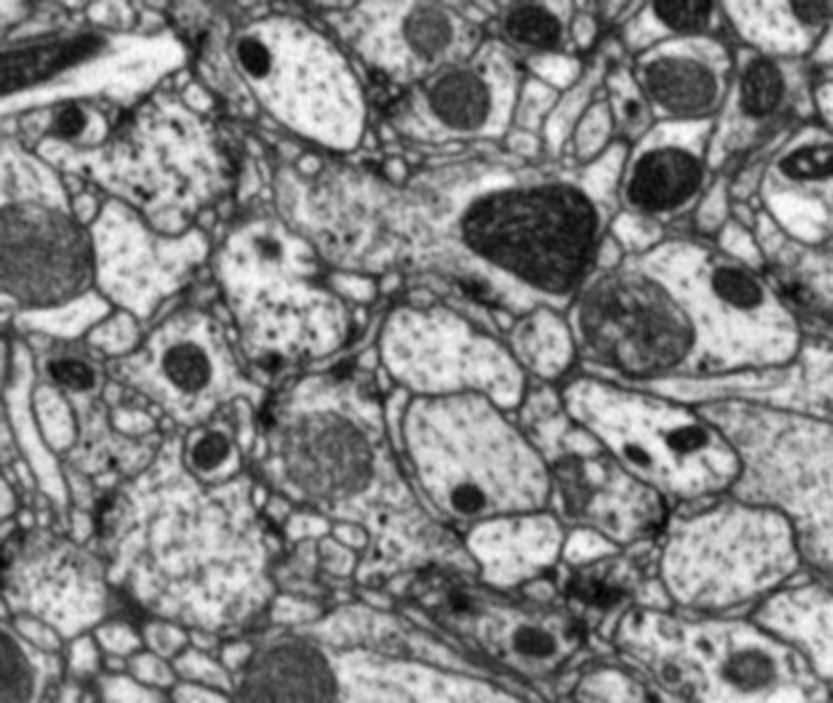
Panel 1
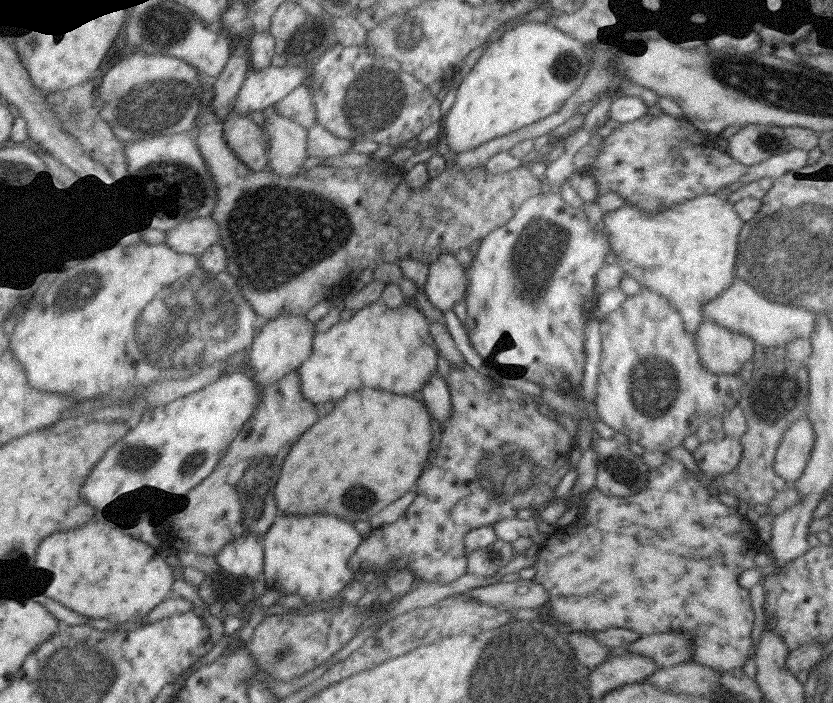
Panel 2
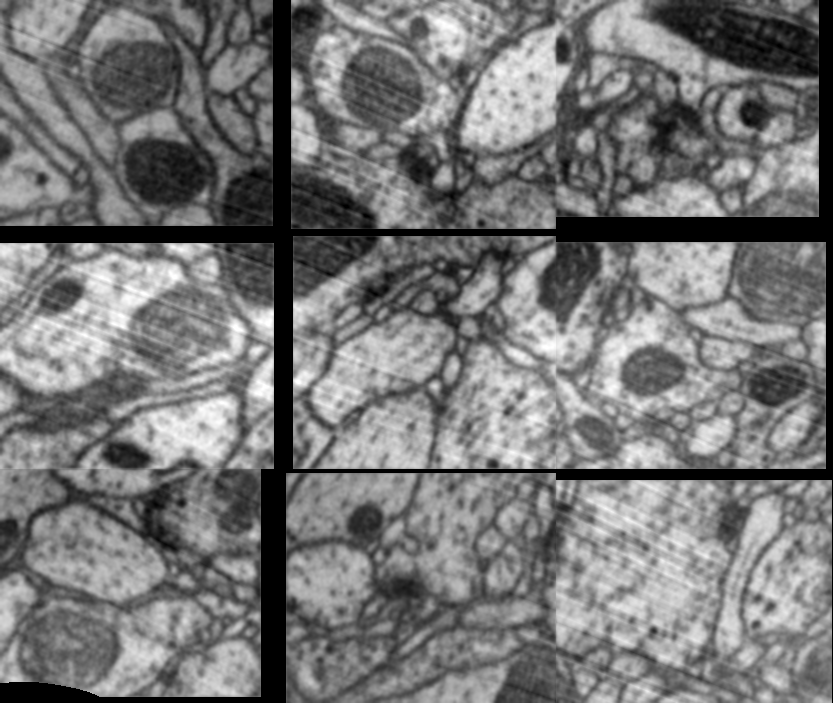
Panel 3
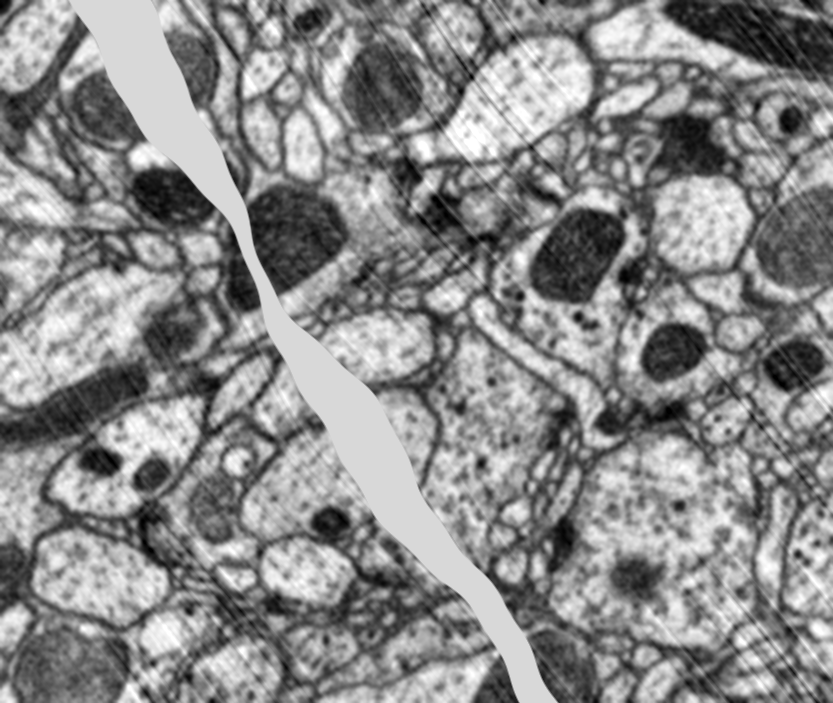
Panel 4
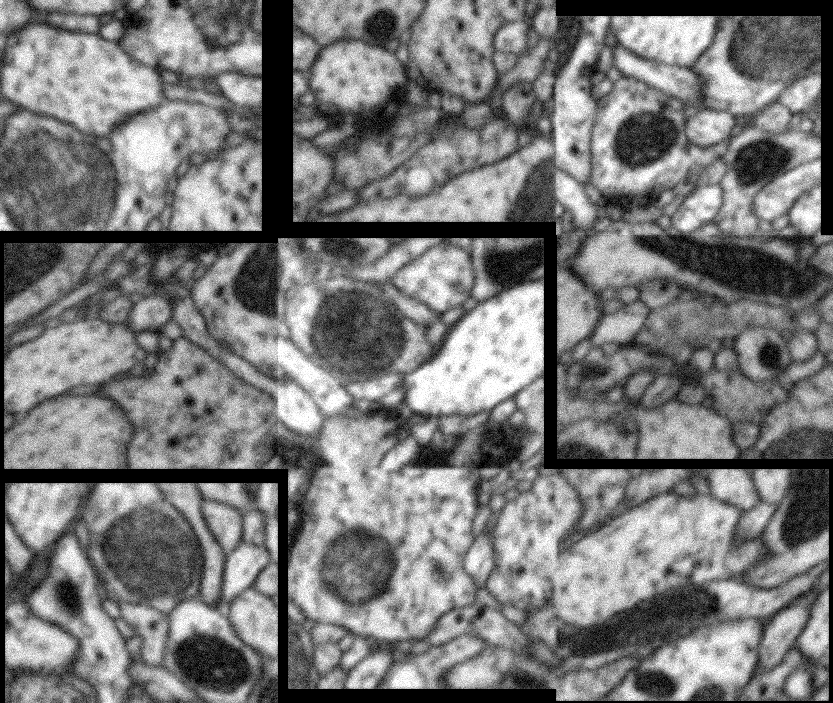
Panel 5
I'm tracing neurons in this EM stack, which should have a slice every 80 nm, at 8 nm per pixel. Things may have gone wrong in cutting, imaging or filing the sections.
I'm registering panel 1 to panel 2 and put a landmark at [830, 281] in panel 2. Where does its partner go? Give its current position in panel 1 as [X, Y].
[6, 286]

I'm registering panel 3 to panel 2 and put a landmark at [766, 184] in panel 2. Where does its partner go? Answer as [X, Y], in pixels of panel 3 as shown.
[750, 165]

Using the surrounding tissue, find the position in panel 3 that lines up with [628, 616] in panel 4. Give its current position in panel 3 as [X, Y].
[603, 636]

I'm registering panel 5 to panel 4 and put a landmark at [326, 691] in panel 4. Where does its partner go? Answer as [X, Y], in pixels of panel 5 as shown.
[358, 200]

